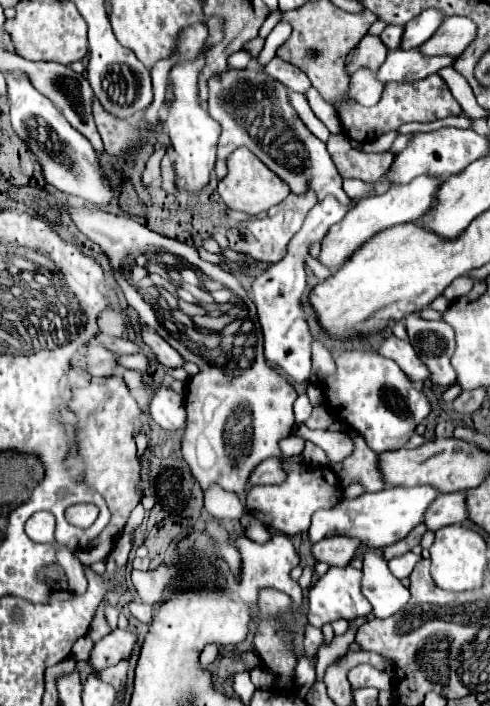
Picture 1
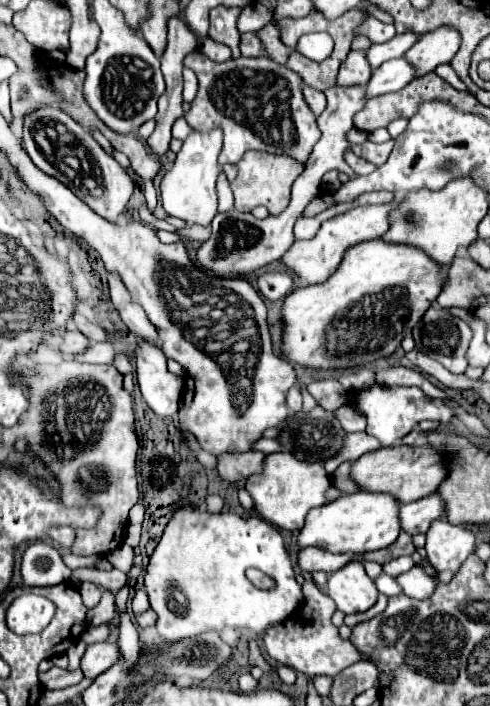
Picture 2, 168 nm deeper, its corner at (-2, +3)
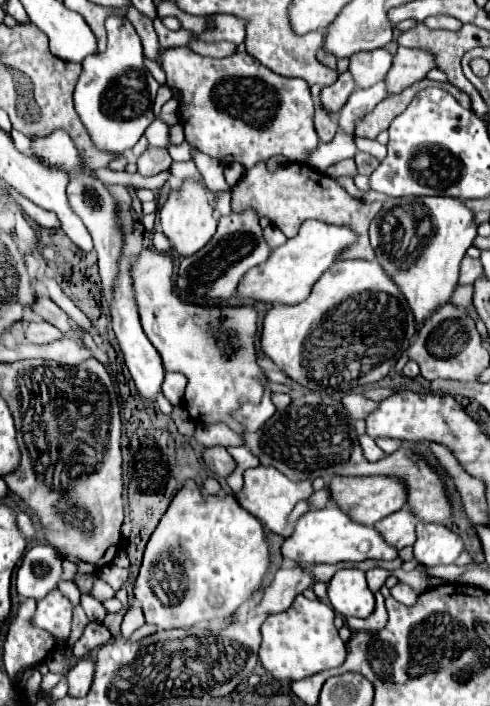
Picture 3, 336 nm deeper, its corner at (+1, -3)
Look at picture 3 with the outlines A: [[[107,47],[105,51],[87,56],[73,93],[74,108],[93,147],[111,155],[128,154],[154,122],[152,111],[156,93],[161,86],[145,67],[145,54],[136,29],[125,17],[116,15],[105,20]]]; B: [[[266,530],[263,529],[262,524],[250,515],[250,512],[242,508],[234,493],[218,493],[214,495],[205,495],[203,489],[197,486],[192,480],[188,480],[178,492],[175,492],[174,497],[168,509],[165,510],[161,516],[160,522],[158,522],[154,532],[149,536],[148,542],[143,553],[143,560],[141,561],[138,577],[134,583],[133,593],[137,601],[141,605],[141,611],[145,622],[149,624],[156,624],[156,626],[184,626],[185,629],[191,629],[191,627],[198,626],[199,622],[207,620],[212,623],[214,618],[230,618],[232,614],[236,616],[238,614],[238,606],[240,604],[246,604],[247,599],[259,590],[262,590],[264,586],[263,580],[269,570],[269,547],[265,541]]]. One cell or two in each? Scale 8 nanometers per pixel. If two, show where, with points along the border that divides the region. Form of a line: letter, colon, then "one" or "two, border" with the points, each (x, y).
A: one
B: one

